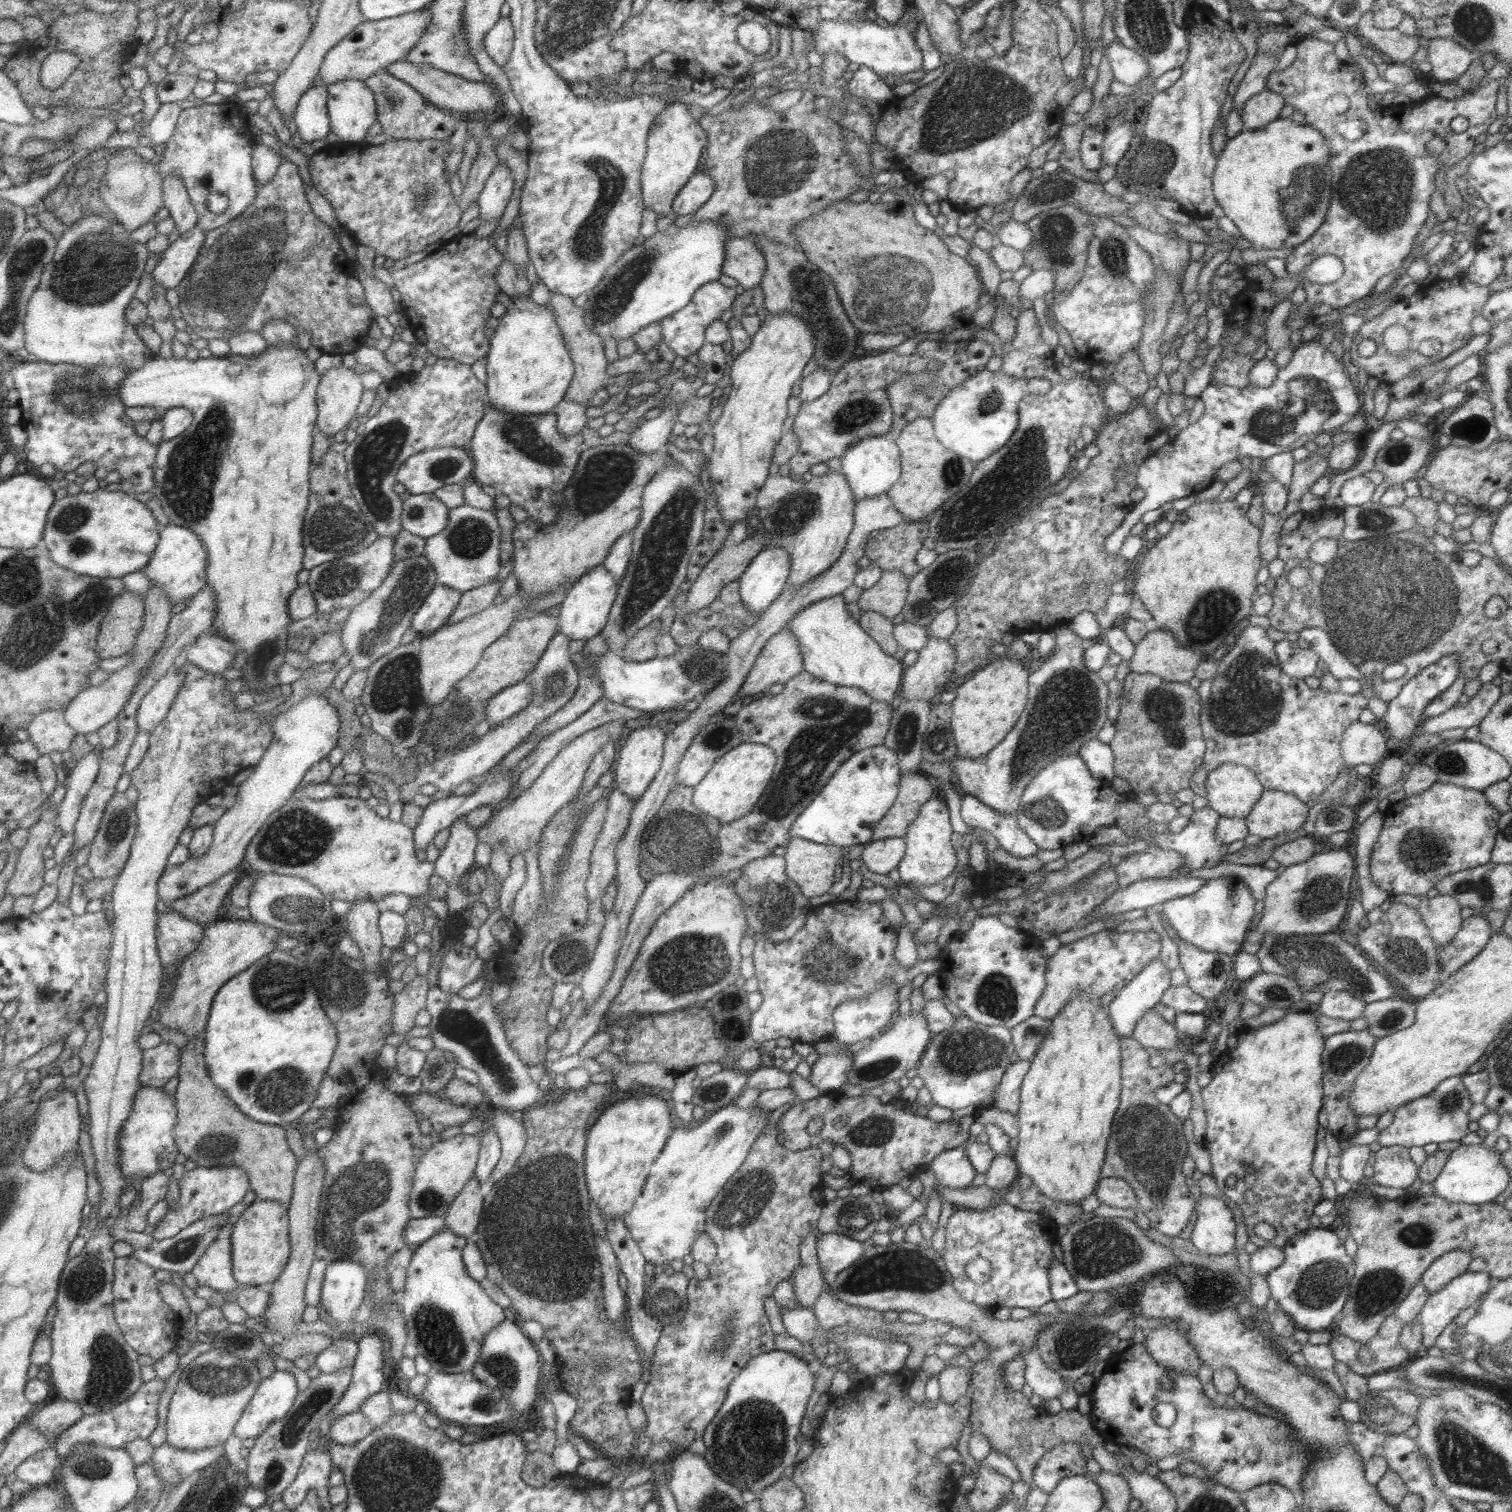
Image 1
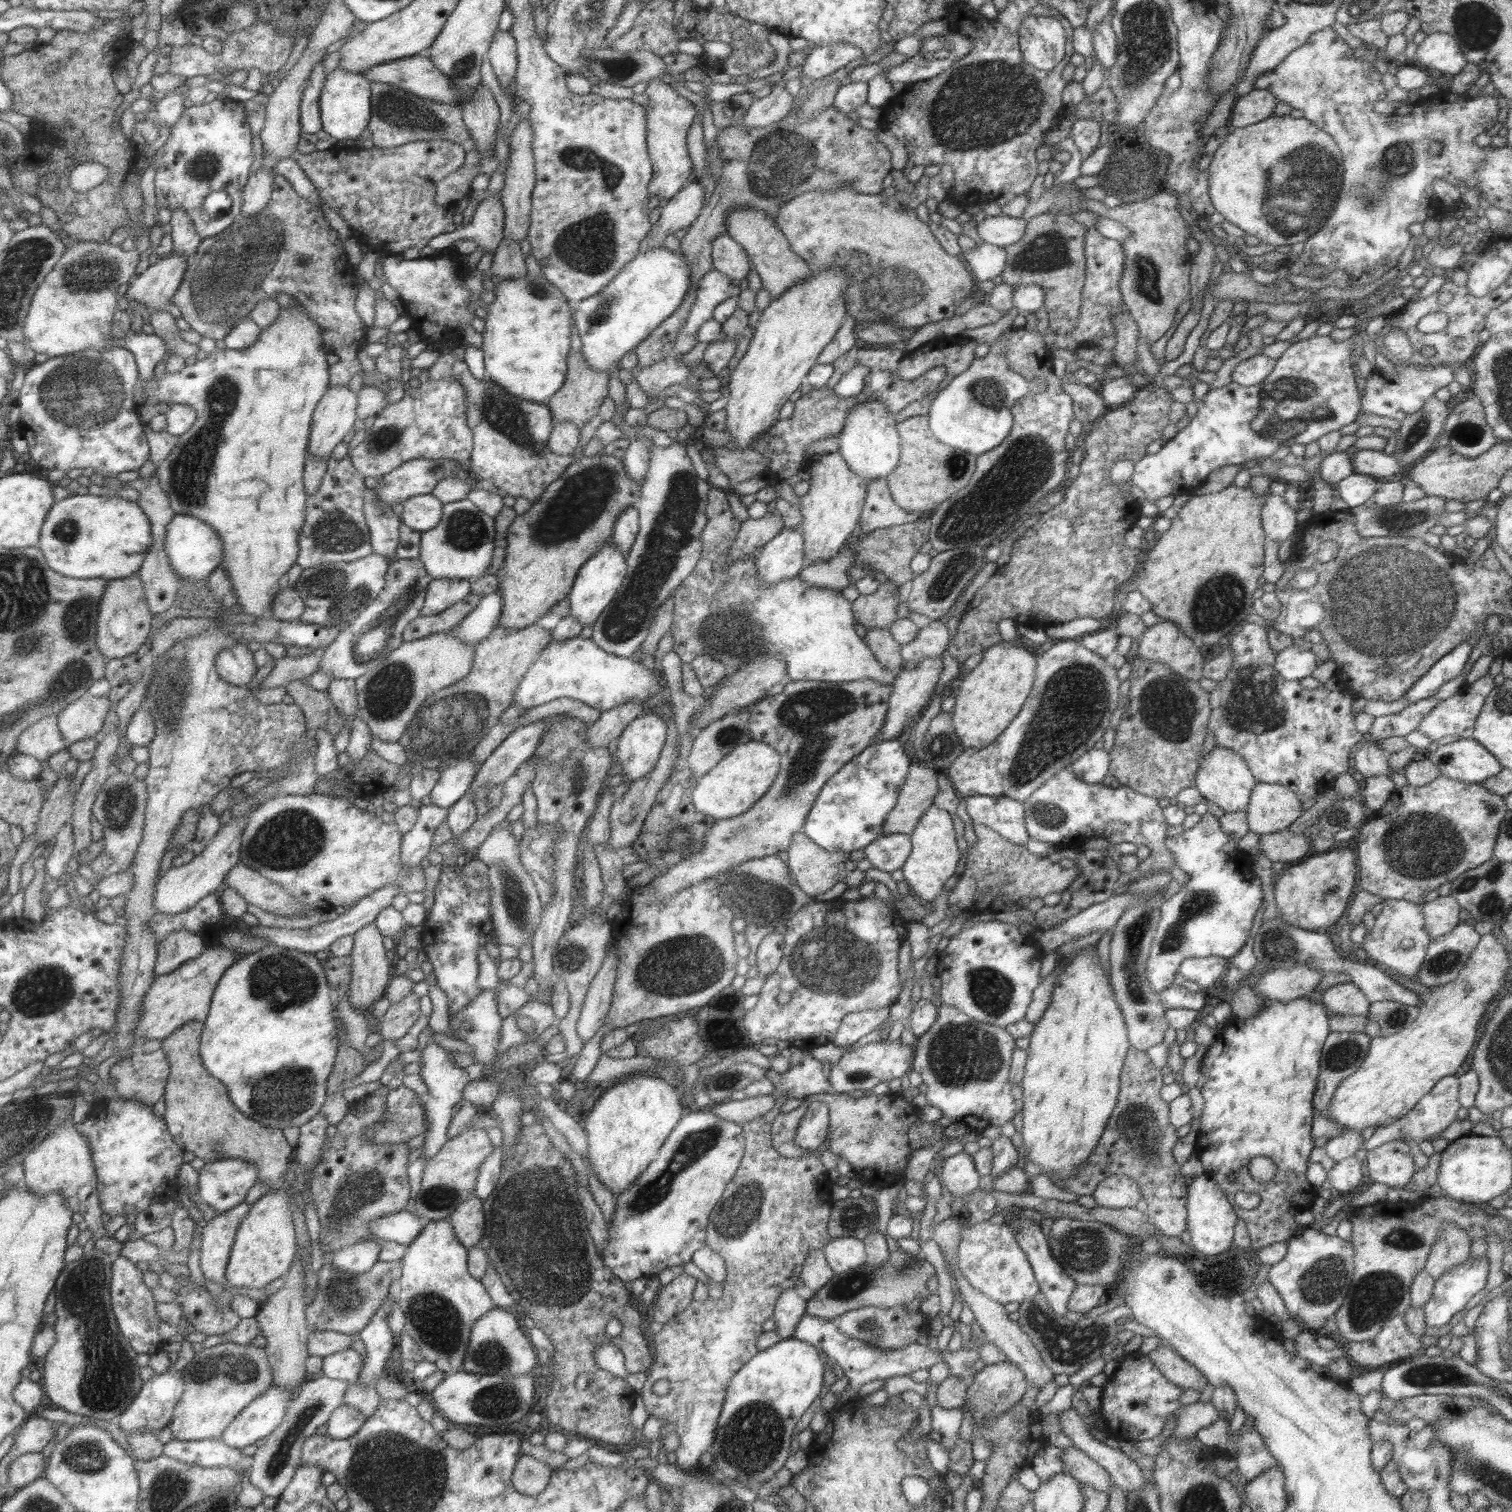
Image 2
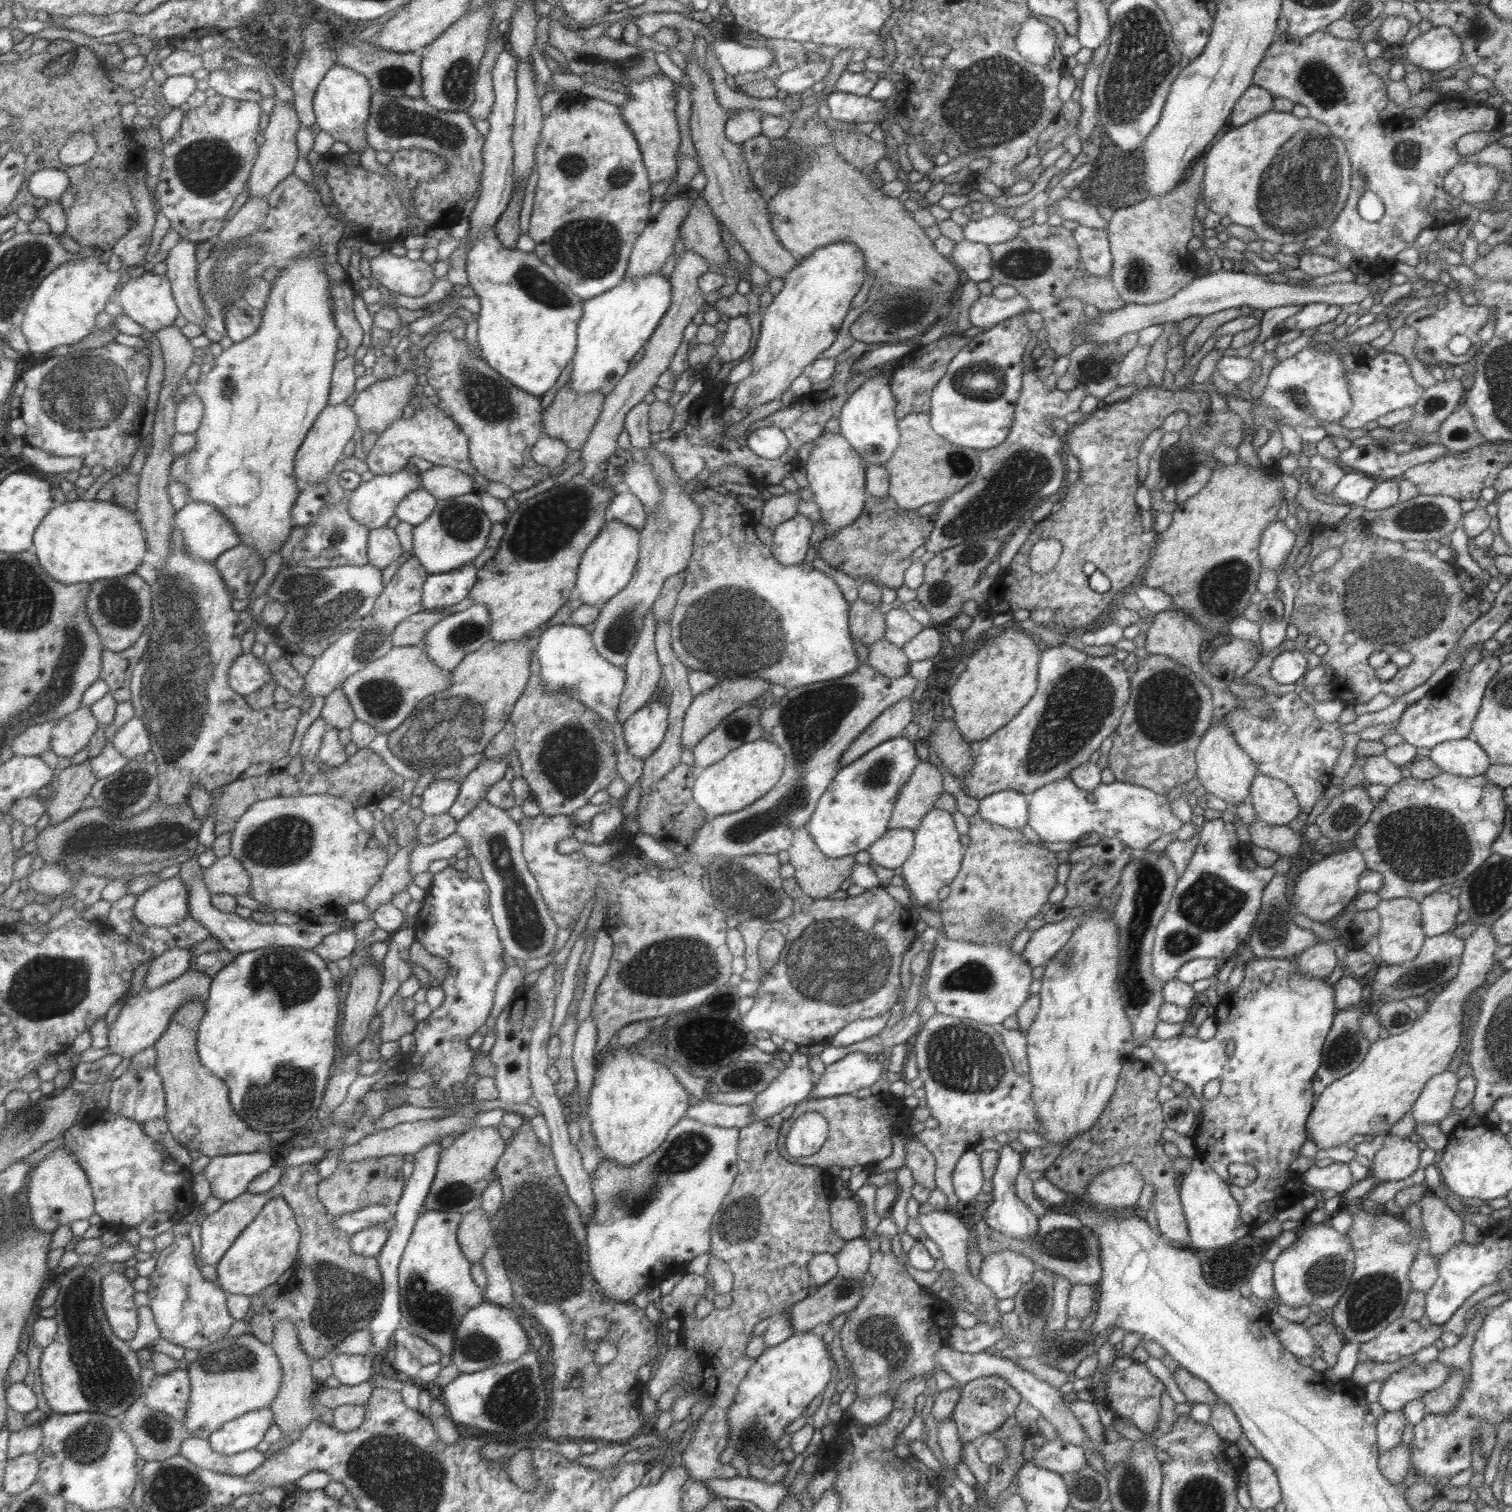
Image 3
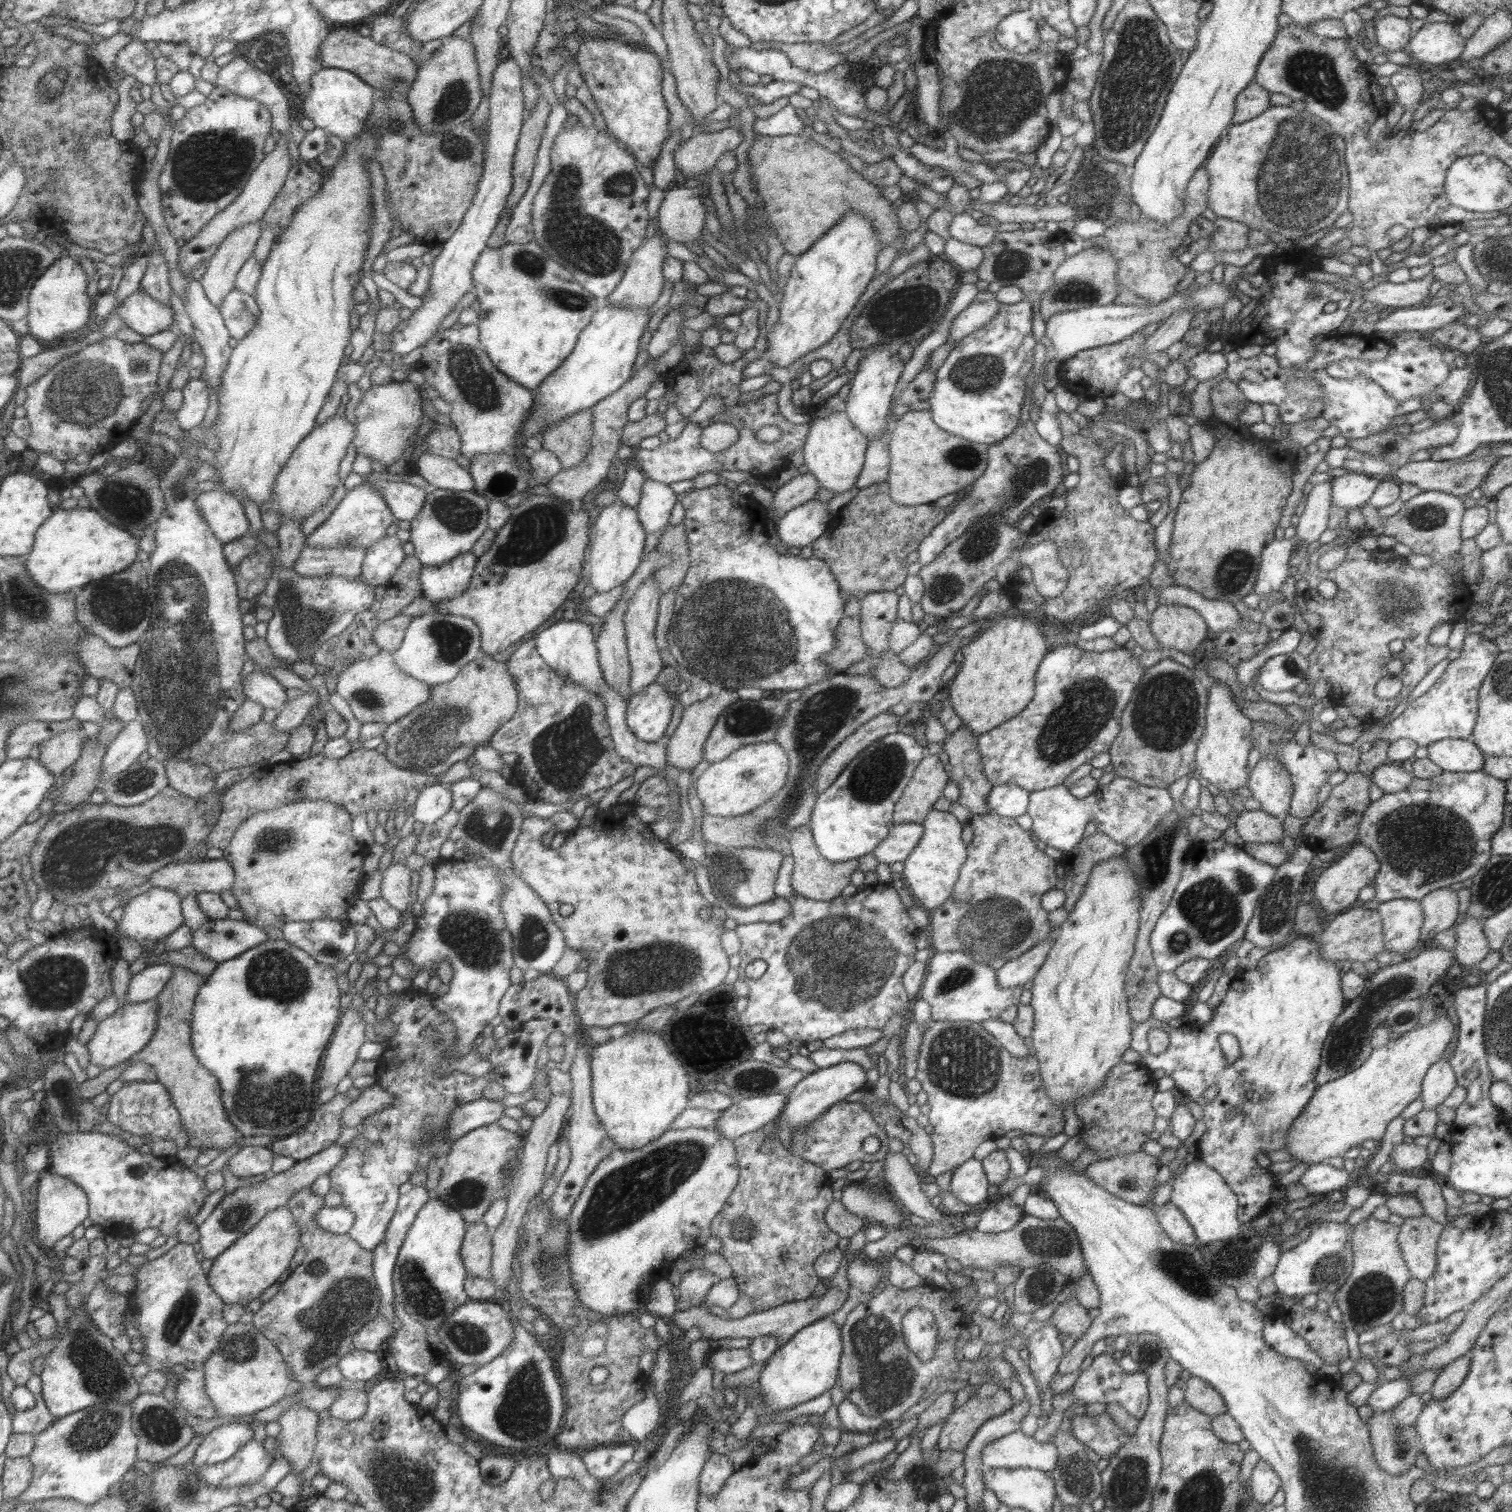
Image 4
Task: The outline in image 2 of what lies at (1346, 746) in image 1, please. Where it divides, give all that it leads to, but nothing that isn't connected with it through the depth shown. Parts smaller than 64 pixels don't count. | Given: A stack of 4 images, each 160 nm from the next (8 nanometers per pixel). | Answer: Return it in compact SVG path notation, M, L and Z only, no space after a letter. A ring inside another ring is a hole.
M1364 737L1353 749L1350 763L1351 770L1361 773L1363 778L1377 774L1390 776L1392 772L1388 763L1388 754L1368 737Z

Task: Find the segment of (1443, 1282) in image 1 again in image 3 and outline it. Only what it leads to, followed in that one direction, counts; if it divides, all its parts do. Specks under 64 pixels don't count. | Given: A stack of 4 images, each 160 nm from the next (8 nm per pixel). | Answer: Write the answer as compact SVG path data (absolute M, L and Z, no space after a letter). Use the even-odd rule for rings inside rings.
M1429 1191L1424 1194L1419 1200L1421 1222L1427 1236L1427 1250L1436 1260L1450 1247L1456 1245L1461 1241L1461 1225L1463 1224L1462 1218L1454 1214L1438 1192Z

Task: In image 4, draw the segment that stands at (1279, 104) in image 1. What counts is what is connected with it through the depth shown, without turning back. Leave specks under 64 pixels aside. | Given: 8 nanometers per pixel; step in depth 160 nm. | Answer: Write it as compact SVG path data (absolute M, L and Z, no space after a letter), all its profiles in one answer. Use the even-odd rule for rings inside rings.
M1252 81L1245 86L1241 93L1237 94L1235 100L1235 112L1232 117L1232 124L1241 124L1251 118L1256 118L1267 108L1270 108L1270 92L1258 86Z

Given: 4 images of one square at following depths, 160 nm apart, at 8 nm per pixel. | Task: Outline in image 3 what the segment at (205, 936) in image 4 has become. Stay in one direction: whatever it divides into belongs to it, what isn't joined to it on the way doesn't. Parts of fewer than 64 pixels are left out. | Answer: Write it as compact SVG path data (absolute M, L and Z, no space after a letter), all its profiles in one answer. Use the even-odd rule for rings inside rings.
M191 854L191 858L181 864L179 875L184 879L186 886L188 886L188 895L191 899L191 901L189 901L189 906L191 906L190 916L198 920L201 924L204 924L204 927L210 930L210 934L216 936L229 952L241 954L272 946L292 946L293 948L313 951L330 932L335 932L337 929L353 927L356 924L355 921L346 918L339 924L319 922L310 924L303 920L299 924L293 925L283 925L277 922L275 924L260 924L250 919L250 917L243 918L243 916L239 916L239 914L219 910L212 903L213 892L208 889L207 883L205 882L204 868L199 866L197 854Z

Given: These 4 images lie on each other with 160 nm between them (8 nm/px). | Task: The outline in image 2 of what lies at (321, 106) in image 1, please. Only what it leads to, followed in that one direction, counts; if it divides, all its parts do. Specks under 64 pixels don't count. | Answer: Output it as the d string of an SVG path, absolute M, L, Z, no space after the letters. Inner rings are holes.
M321 62L313 71L312 78L304 92L302 102L301 124L305 133L315 134L324 130L324 120L321 111L321 93L324 93L325 84L328 81L325 62Z

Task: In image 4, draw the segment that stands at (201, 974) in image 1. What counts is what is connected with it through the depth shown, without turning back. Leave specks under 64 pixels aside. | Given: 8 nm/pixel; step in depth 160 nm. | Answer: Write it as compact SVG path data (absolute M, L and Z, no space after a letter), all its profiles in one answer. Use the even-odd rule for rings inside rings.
M157 999L135 1005L124 1004L115 1012L115 1015L99 1023L94 1037L87 1044L91 1057L90 1064L101 1066L103 1069L111 1069L145 1050L157 1032L160 1010L161 1003Z

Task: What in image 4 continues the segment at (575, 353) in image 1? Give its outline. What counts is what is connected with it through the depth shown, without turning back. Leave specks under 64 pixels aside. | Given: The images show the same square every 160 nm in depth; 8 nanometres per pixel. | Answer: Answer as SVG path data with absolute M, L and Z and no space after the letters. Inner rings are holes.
M591 408L580 410L552 424L542 435L542 448L551 451L563 469L577 466L589 452L592 435Z

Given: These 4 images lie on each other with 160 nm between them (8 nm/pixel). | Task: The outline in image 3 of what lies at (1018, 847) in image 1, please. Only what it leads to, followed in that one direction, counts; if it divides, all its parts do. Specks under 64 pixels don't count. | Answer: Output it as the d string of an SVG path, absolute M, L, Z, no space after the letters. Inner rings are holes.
M1000 790L979 800L977 814L984 821L1018 831L1028 819L1027 795L1014 790Z

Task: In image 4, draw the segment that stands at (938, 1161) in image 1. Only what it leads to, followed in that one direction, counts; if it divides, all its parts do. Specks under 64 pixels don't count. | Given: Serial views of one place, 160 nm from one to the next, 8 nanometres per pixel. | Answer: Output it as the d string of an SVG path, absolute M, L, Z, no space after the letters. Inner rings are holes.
M970 1157L962 1162L950 1177L950 1194L967 1206L975 1206L986 1200L987 1185L980 1160Z

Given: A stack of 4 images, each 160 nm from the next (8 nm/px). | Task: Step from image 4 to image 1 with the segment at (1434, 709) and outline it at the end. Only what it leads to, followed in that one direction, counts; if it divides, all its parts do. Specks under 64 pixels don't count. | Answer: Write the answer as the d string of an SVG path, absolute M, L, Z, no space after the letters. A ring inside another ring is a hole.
M1481 684L1480 689L1464 706L1460 702L1453 703L1445 712L1426 718L1419 724L1419 732L1436 734L1451 728L1469 728L1477 726L1487 714L1488 708L1499 698L1499 687L1495 684Z

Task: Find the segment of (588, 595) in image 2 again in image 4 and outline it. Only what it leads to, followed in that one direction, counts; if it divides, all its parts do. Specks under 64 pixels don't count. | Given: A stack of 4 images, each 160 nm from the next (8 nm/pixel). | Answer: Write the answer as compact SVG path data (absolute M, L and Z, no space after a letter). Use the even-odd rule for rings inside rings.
M619 500L613 501L599 511L592 529L584 566L588 574L588 585L594 589L595 594L603 594L625 583L633 575L643 556L647 534L639 523L636 509Z

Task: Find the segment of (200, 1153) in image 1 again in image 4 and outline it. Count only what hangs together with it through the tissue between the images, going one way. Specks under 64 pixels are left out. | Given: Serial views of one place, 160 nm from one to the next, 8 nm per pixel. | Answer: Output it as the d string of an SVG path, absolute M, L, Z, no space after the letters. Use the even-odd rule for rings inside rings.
M175 967L172 980L166 984L157 998L161 1003L159 1026L157 1026L157 1032L150 1044L129 1061L114 1068L105 1069L105 1072L97 1078L87 1079L80 1085L79 1094L84 1099L95 1098L97 1094L105 1092L111 1082L121 1080L123 1071L129 1069L129 1066L137 1062L147 1063L155 1068L159 1081L168 1087L172 1094L175 1106L180 1110L184 1126L183 1132L188 1136L189 1144L197 1146L201 1150L215 1148L215 1150L225 1152L231 1146L236 1146L235 1142L245 1136L229 1120L228 1111L224 1107L224 1090L220 1080L200 1062L193 1047L196 1000L202 986L207 981L208 978L204 974L187 967Z

